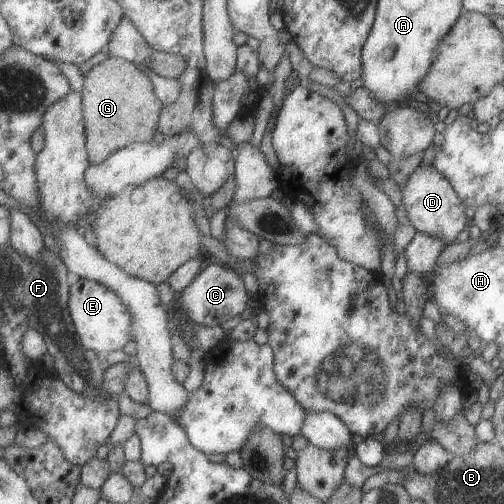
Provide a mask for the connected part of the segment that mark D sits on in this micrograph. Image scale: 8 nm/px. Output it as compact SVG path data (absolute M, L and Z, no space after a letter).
M418 166L400 187L401 204L405 208L407 218L414 230L421 234L435 236L447 246L456 242L456 238L469 224L470 220L465 217L465 206L455 194L449 181L432 166Z

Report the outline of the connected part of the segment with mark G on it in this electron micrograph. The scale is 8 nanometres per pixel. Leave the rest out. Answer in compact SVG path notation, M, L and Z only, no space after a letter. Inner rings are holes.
M108 57L84 74L81 89L83 122L87 122L90 165L101 164L111 153L137 142L150 142L157 128L162 104L155 96L151 80L135 63Z

